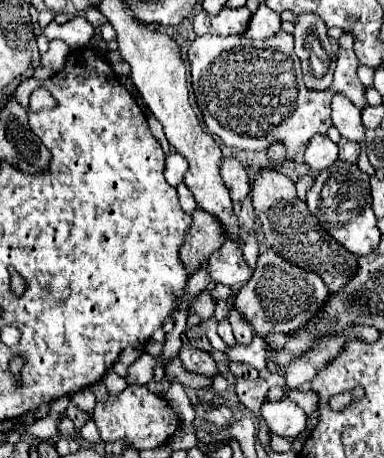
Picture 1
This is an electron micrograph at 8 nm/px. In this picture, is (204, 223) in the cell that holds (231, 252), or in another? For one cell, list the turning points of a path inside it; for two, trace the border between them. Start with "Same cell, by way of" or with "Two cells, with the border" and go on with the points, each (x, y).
Two cells, with the border (207, 260), (209, 259), (209, 256), (211, 256), (211, 254), (214, 254), (215, 252), (217, 252), (219, 248), (222, 248), (223, 244), (228, 239)

